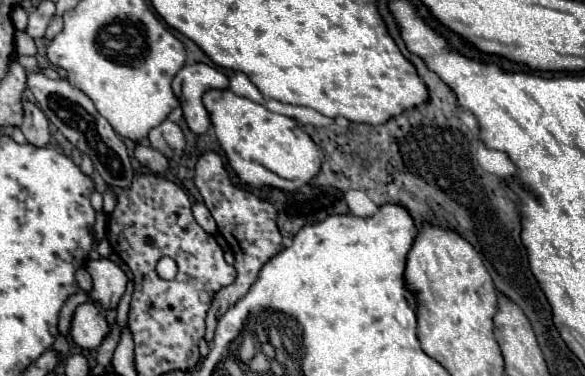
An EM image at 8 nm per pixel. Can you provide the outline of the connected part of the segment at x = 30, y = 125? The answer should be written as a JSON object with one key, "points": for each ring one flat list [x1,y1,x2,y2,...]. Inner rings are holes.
{"points":[[23,97,23,113,25,115,23,115,21,131,27,137,27,141,33,143,33,145,37,145,37,147,47,145,49,139,51,139,51,135,49,135,49,121,43,115,43,111,33,101,29,101,27,97]]}

